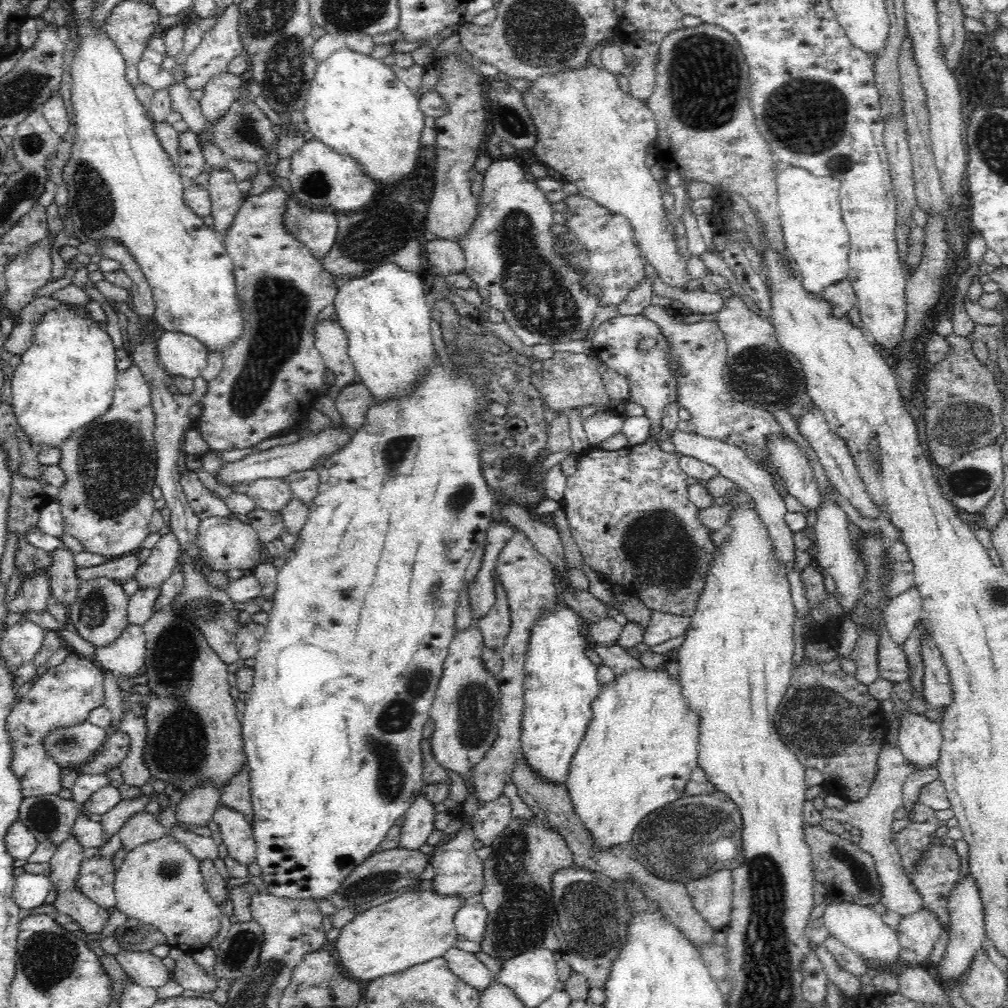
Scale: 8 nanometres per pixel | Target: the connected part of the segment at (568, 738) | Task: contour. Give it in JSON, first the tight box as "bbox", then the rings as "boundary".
{"bbox":[521,599,601,785],"boundary":[[[556,599],[551,605],[542,605],[529,624],[528,644],[524,648],[524,710],[521,720],[521,753],[524,761],[554,785],[565,785],[570,761],[576,752],[592,718],[591,704],[598,698],[601,684],[595,664],[586,657],[589,636],[586,617],[574,607]]]}

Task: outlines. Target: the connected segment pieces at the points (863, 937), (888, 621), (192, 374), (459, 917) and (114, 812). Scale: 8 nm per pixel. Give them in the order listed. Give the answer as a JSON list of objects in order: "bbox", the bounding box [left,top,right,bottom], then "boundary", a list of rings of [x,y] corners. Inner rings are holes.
[{"bbox":[823,893,899,965],"boundary":[[[830,893],[825,898],[826,910],[824,910],[823,919],[825,927],[829,933],[835,936],[842,944],[856,951],[864,959],[872,958],[880,961],[882,964],[893,965],[899,958],[899,933],[882,921],[882,916],[869,908],[869,906],[860,906],[855,903],[848,903],[839,897],[833,897]]]},{"bbox":[882,586,923,646],"boundary":[[[912,586],[891,598],[884,606],[882,622],[897,645],[902,646],[916,623],[923,617],[920,594],[916,586]]]},{"bbox":[158,331,208,380],"boundary":[[[164,331],[159,336],[158,356],[165,371],[196,380],[207,364],[208,346],[183,332]]]},{"bbox":[455,904,487,942],"boundary":[[[466,904],[455,914],[455,929],[459,938],[480,942],[486,936],[487,911],[479,904]]]},{"bbox":[100,796,154,839],"boundary":[[[140,796],[132,800],[121,800],[112,810],[106,812],[100,818],[102,831],[104,831],[104,838],[110,839],[114,834],[118,833],[126,821],[128,821],[134,814],[143,812],[145,807],[154,798],[148,796]]]}]

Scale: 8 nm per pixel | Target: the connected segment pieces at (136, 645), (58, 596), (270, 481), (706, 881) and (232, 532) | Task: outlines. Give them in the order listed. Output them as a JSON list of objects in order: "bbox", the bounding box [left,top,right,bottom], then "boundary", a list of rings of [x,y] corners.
[{"bbox":[95,624,146,675],"boundary":[[[136,624],[128,625],[112,644],[95,648],[97,664],[120,675],[138,672],[145,665],[146,653],[144,629]]]},{"bbox":[48,546,81,607],"boundary":[[[65,546],[50,552],[50,555],[53,557],[52,567],[48,570],[51,596],[56,602],[69,607],[76,600],[81,583],[75,573],[74,552]]]},{"bbox":[245,478,293,511],"boundary":[[[260,478],[250,482],[245,493],[255,504],[255,508],[267,511],[281,511],[293,497],[290,484],[282,478]]]},{"bbox":[685,869,733,931],"boundary":[[[720,869],[711,875],[685,884],[694,911],[704,918],[705,924],[720,931],[728,924],[733,902],[732,871]]]},{"bbox":[196,516,265,573],"boundary":[[[234,516],[203,518],[197,531],[196,544],[210,569],[224,573],[232,569],[252,569],[265,558],[264,544],[259,540],[256,530]]]}]

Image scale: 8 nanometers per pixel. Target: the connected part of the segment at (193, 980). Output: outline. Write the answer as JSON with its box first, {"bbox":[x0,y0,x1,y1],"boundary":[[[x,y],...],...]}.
{"bbox":[169,947,218,993],"boundary":[[[171,947],[169,957],[172,958],[174,963],[171,978],[178,982],[184,990],[212,993],[212,991],[218,987],[216,978],[210,977],[208,973],[192,959],[192,954],[176,947]]]}

